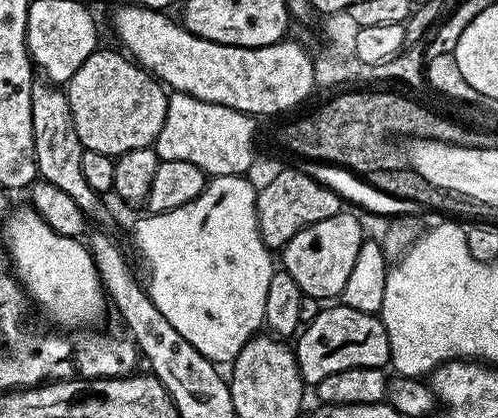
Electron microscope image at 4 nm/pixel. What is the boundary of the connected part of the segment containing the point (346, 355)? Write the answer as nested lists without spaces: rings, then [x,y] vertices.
[[[342,304],[326,305],[319,316],[300,331],[296,342],[297,367],[305,384],[316,384],[331,376],[331,372],[343,372],[347,368],[385,368],[390,365],[389,341],[380,317]]]

